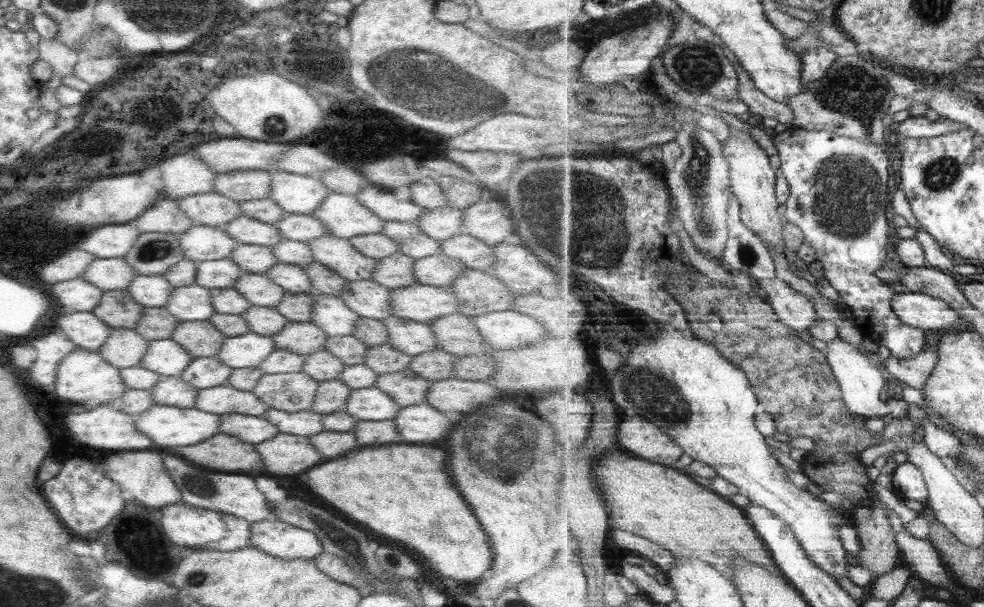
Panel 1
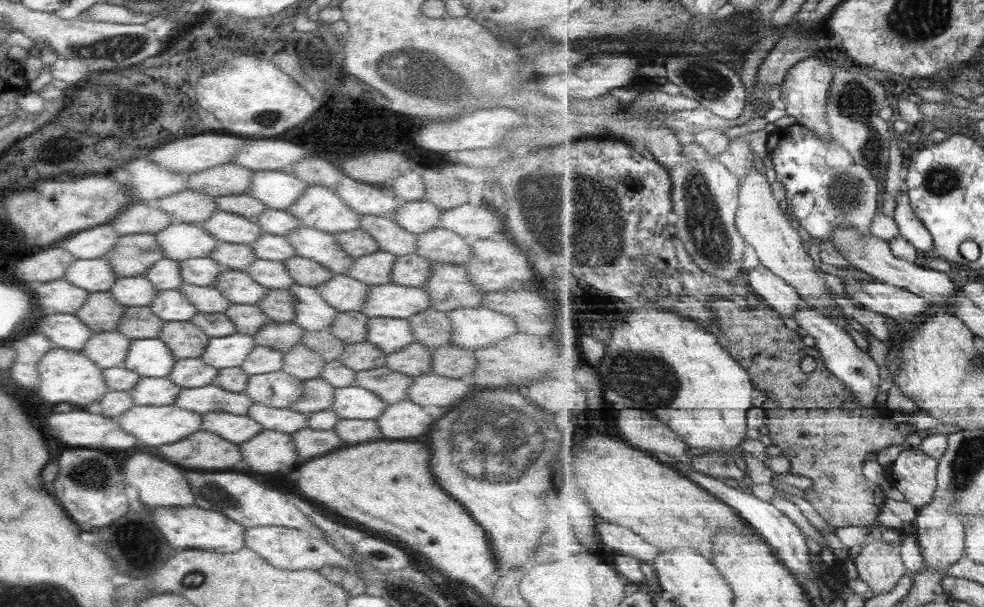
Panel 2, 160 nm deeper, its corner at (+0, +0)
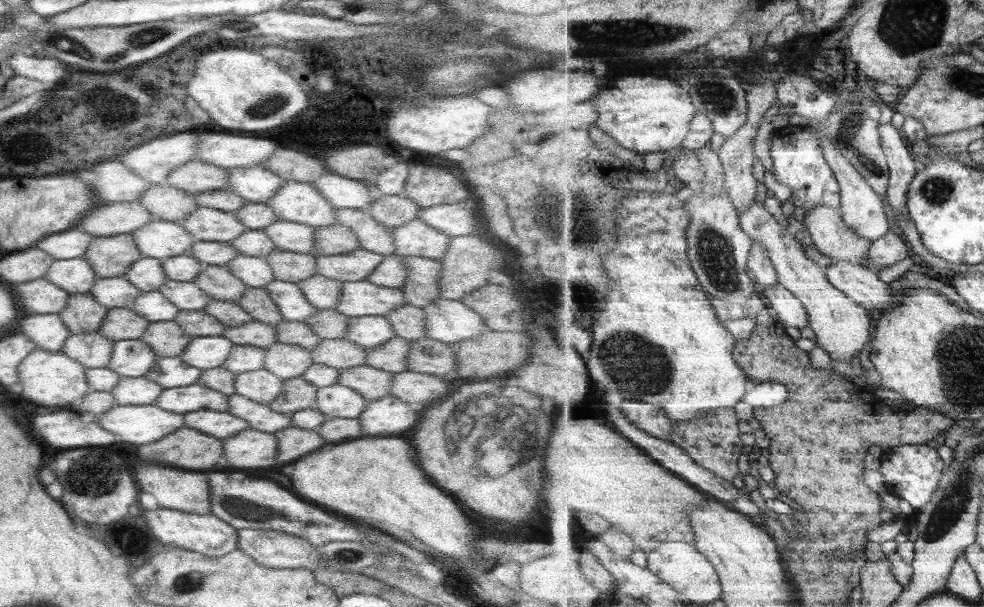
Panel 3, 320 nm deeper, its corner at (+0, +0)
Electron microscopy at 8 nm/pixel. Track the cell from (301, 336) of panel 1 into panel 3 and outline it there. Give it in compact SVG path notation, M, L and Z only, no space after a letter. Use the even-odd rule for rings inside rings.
M247 321L236 327L225 327L220 334L233 345L254 346L266 349L274 340L274 328L272 325Z

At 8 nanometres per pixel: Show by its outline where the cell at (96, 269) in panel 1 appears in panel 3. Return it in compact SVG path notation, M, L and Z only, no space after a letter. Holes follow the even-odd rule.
M83 258L53 260L43 277L67 295L87 294L95 280L91 267Z

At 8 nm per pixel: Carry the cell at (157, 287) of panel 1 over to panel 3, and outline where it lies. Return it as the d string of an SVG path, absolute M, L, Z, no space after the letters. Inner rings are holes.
M122 275L113 278L95 279L87 294L93 297L95 302L103 308L112 309L127 307L139 296L139 291L132 284L129 284Z

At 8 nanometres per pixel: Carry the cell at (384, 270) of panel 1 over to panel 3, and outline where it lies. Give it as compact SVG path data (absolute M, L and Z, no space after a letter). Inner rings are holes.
M357 249L347 254L319 255L314 260L315 273L342 283L364 280L382 262L383 257Z

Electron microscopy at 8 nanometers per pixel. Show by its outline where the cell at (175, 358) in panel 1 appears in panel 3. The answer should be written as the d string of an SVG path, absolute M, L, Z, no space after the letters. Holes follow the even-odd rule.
M139 339L113 342L108 370L121 377L142 377L155 364L153 351Z

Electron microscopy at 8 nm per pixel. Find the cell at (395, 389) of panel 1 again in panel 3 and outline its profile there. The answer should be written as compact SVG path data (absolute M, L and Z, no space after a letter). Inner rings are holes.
M363 365L339 370L336 383L358 392L367 401L374 401L389 395L391 377L387 372Z

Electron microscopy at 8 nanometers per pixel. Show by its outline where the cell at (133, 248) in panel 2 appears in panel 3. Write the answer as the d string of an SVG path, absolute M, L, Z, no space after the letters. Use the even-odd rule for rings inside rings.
M127 234L95 237L83 252L83 260L91 267L95 279L122 276L139 258L133 239Z

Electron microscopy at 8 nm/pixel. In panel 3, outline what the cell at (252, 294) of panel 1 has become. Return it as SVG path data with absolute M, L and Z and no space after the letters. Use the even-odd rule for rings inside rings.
M200 264L197 274L192 280L209 299L217 301L239 300L247 290L224 266L208 266Z

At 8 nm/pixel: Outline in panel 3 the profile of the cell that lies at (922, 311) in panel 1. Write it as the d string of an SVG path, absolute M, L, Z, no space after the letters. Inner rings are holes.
M843 260L833 261L825 270L827 280L847 297L869 310L879 312L897 304L898 293L893 294L889 284L879 280L875 270Z

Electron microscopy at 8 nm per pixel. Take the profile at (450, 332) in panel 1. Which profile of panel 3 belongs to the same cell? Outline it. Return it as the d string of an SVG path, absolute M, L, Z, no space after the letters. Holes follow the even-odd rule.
M402 304L401 307L395 307L393 310L386 312L382 316L391 327L391 332L395 337L403 340L412 341L424 336L424 316L420 308Z

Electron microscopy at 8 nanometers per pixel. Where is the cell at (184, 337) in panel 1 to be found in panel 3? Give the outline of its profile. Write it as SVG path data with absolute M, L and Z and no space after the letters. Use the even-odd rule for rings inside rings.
M171 321L147 323L138 338L144 342L157 357L178 356L186 347L188 337L178 324Z

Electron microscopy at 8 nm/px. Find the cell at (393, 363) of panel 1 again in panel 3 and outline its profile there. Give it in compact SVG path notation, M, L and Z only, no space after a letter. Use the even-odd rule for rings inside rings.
M319 339L318 343L308 351L313 364L322 365L337 372L365 365L366 351L364 348L351 344L345 339Z

